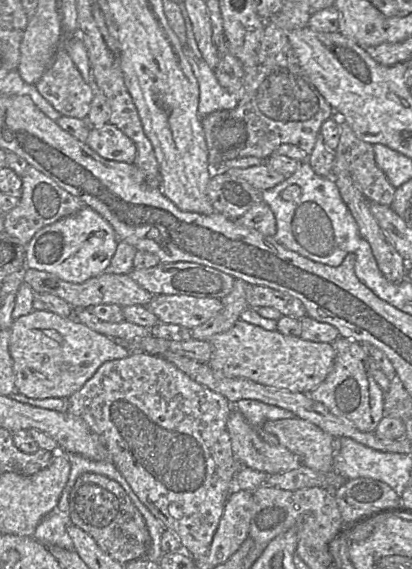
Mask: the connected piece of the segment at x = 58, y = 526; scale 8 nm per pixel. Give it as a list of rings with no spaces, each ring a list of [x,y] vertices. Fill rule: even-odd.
[[[56,509],[40,521],[33,537],[46,547],[55,545],[74,550],[73,541],[67,532],[70,524],[69,514]]]

